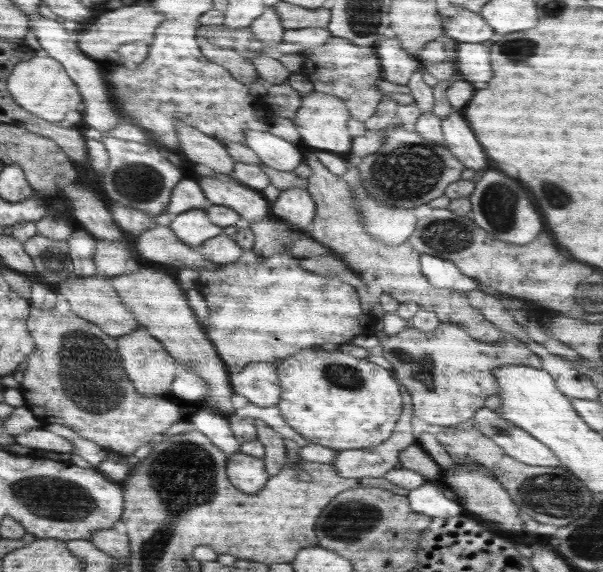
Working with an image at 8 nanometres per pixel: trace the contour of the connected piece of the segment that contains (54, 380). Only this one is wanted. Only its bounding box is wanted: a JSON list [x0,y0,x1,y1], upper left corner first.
[18,307,185,455]

